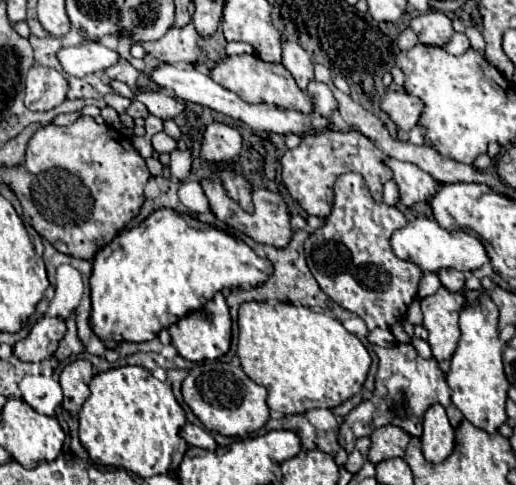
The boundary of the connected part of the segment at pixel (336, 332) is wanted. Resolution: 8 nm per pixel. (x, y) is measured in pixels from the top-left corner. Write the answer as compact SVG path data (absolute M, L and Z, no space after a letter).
M244 302L238 310L236 354L246 376L268 390L266 402L270 410L282 414L304 414L310 408L336 408L338 404L360 392L372 362L364 344L338 320L320 312L312 312L304 306L292 306L288 302L280 302L280 310L276 304L270 302Z

